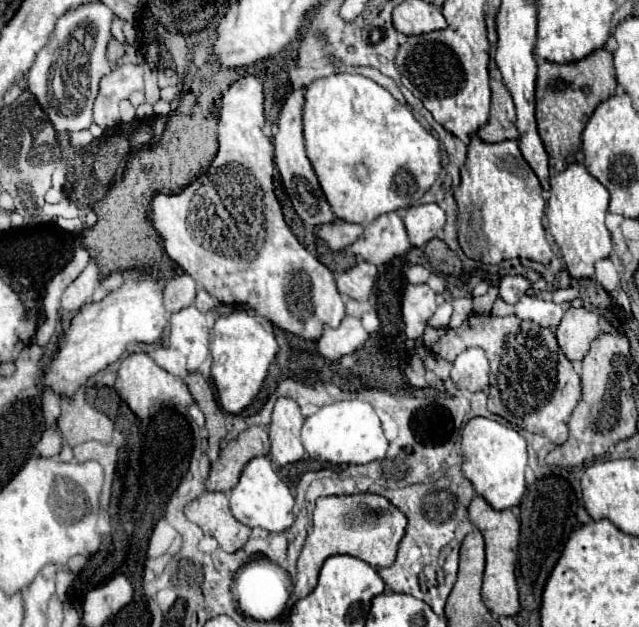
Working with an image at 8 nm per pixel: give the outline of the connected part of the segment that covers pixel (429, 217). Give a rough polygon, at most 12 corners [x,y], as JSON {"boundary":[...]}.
{"boundary":[[435,203],[413,205],[403,223],[411,245],[441,239],[445,211]]}

